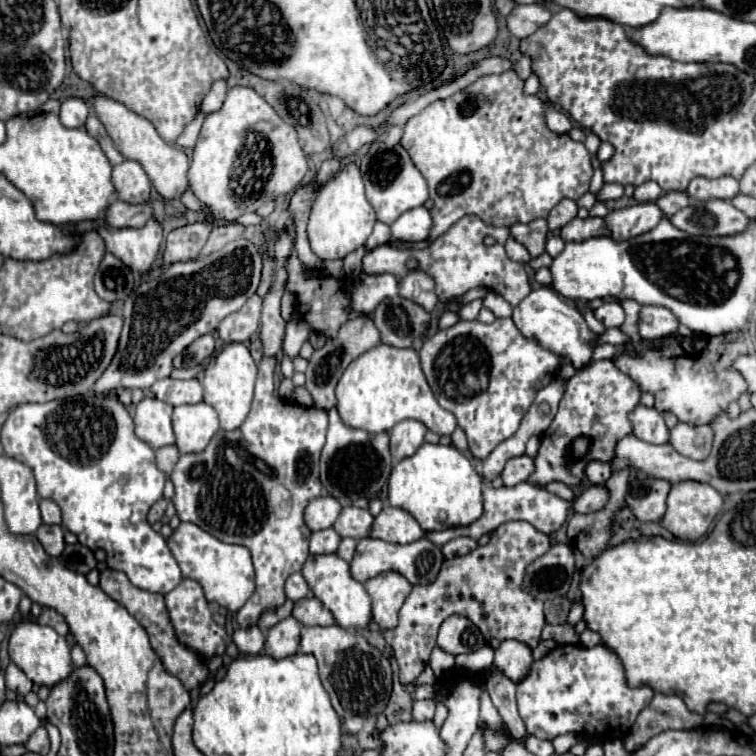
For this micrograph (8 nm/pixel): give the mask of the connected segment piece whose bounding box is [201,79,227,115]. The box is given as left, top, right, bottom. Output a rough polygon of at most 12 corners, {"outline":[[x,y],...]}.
{"outline":[[215,81],[201,103],[201,111],[213,113],[223,105],[227,83]]}

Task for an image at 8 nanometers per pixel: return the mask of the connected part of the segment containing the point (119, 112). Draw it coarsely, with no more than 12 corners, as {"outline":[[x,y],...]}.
{"outline":[[99,95],[97,117],[163,199],[189,189],[189,157],[145,117]]}

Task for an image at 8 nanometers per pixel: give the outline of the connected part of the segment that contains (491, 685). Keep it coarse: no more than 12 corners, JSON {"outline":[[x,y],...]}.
{"outline":[[493,669],[487,691],[511,731],[525,745],[527,729],[517,713],[515,683]]}

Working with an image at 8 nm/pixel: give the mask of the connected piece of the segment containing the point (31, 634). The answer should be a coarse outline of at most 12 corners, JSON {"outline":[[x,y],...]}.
{"outline":[[23,621],[9,639],[11,661],[35,685],[73,673],[71,647],[55,629]]}

